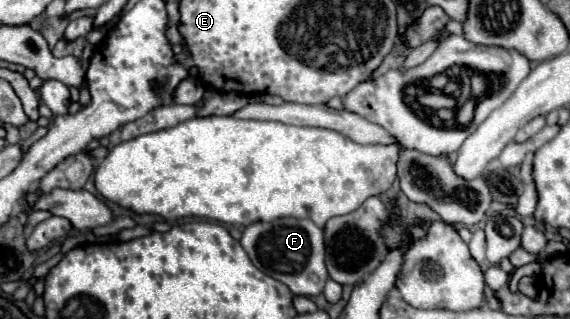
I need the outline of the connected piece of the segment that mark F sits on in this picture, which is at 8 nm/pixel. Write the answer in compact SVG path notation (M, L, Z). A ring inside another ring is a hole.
M280 218L272 222L256 222L244 228L240 244L256 268L286 284L292 294L312 298L322 292L328 278L324 264L324 230L312 224L312 220Z

